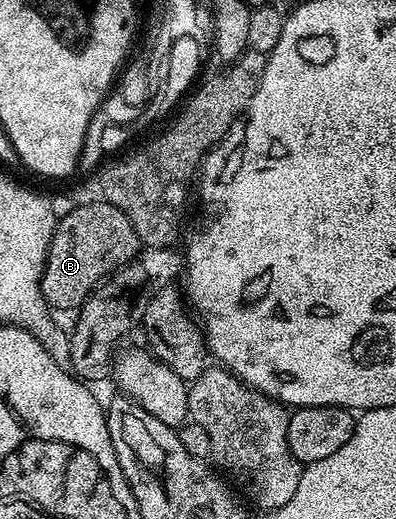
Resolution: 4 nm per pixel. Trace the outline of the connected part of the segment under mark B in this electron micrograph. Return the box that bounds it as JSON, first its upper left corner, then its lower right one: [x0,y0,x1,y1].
[42,199,140,310]

